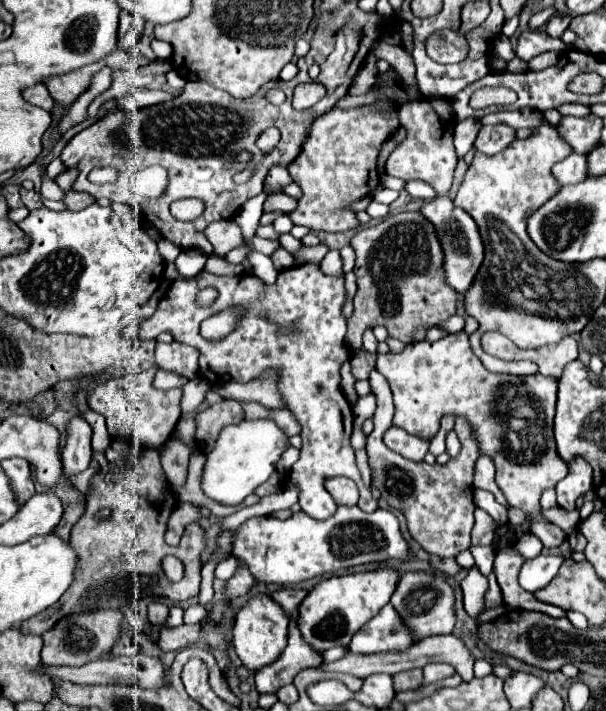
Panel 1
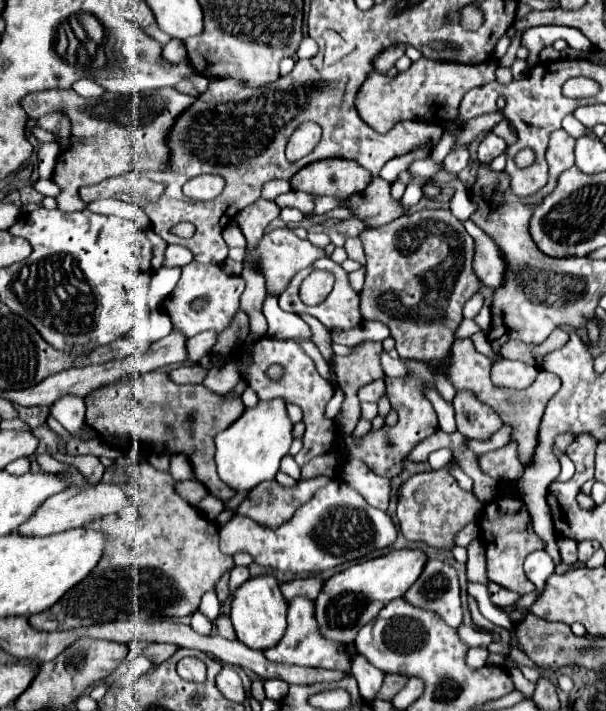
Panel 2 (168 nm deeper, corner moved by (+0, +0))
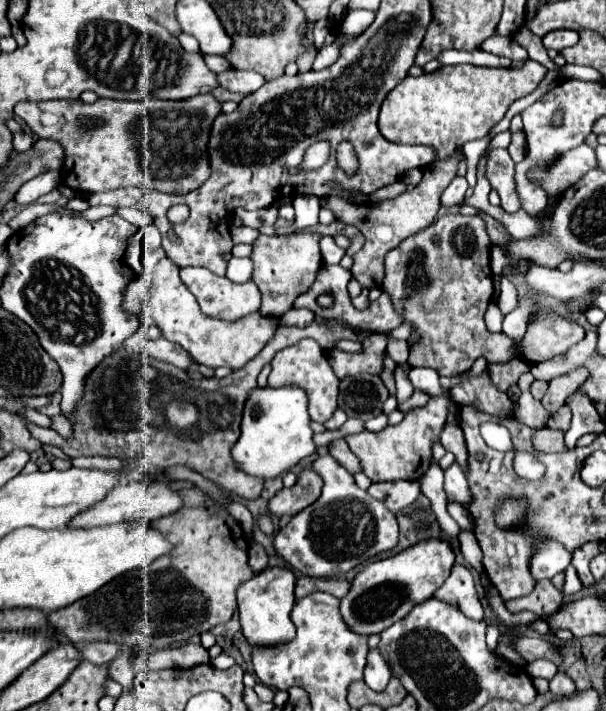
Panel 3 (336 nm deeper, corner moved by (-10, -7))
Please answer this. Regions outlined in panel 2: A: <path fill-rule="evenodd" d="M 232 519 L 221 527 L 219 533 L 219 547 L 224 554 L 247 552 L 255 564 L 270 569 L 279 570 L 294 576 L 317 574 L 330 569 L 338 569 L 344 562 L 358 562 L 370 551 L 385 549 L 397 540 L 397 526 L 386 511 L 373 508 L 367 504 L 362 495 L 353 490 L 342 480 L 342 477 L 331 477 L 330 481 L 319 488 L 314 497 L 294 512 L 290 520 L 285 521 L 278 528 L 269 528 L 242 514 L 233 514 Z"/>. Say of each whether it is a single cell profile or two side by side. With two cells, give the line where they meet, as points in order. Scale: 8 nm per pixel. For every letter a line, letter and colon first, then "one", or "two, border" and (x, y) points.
A: one

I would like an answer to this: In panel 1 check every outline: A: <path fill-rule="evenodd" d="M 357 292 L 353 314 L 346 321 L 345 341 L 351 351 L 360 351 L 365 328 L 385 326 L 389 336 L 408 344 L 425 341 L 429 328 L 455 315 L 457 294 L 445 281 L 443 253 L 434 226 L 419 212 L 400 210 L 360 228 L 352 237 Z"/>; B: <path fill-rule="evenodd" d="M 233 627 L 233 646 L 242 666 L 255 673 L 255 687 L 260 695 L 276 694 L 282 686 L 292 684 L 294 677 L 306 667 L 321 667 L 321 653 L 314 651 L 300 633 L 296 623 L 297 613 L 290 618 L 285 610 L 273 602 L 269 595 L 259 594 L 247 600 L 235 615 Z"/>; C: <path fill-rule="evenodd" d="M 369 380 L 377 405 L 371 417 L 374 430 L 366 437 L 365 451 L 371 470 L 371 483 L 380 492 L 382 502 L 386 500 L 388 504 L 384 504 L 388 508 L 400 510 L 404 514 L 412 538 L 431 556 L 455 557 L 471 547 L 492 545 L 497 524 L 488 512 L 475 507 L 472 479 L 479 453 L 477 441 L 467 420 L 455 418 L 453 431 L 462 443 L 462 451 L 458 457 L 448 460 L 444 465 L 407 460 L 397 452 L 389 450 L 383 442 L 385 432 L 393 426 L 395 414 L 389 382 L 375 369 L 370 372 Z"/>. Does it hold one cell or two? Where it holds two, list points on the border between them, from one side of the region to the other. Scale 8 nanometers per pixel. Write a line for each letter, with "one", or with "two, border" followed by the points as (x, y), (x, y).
A: one
B: two, border (290, 618), (286, 644), (283, 650), (276, 659), (261, 667), (255, 673)
C: two, border (475, 507), (473, 511), (473, 526), (470, 531), (471, 546)

